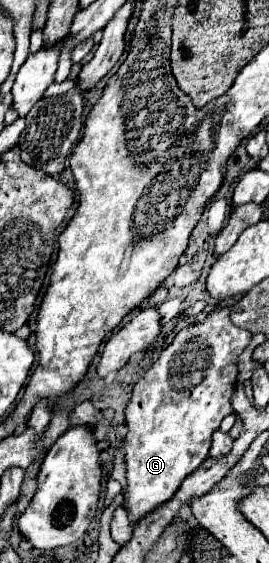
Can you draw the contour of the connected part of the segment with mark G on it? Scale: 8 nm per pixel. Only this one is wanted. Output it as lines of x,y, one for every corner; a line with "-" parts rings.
216,309
202,323
184,327
132,389
124,411
128,427
124,437
128,479
124,505
130,523
176,493
182,479
208,457
210,437
220,421
234,411
230,399
238,377
238,357
250,345
252,333
232,325
230,309

